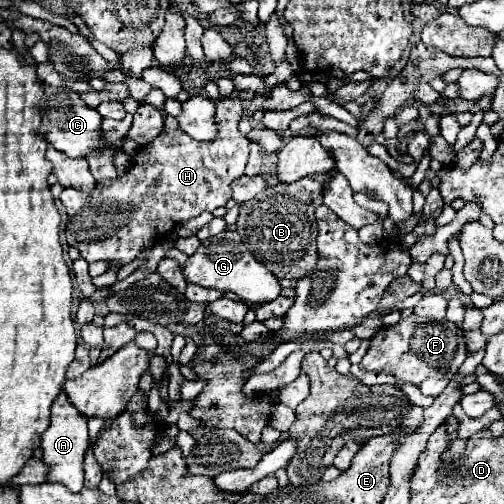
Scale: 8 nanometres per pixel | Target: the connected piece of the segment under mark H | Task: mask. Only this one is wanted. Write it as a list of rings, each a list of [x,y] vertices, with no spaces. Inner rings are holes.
[[[225,97],[225,99],[219,99],[219,101],[217,101],[217,107],[215,107],[215,123],[217,123],[217,137],[215,137],[215,139],[211,139],[211,141],[195,141],[195,139],[191,139],[187,133],[183,133],[181,129],[175,129],[175,131],[169,131],[169,133],[161,133],[161,135],[157,135],[151,143],[143,145],[143,147],[137,151],[137,155],[133,157],[131,169],[129,169],[123,177],[117,177],[115,181],[103,181],[103,183],[101,183],[101,189],[99,189],[97,193],[85,195],[85,193],[79,193],[79,191],[75,191],[75,189],[71,189],[71,187],[69,187],[69,189],[63,189],[61,195],[59,195],[59,199],[61,199],[61,203],[65,205],[65,211],[67,211],[67,215],[69,215],[69,221],[67,221],[67,227],[65,227],[65,239],[67,239],[67,243],[69,243],[71,247],[77,247],[77,249],[81,251],[81,257],[87,259],[89,263],[101,261],[101,259],[103,259],[103,261],[107,261],[109,265],[115,265],[115,263],[117,263],[117,265],[123,265],[123,263],[133,261],[133,259],[139,255],[139,251],[141,251],[143,245],[155,243],[157,239],[161,239],[163,235],[167,235],[169,231],[173,231],[179,223],[189,221],[189,219],[197,217],[197,215],[203,213],[203,211],[215,211],[217,207],[223,207],[223,205],[231,199],[231,183],[233,183],[237,177],[245,175],[245,165],[247,165],[247,157],[249,157],[249,145],[251,145],[251,141],[249,141],[247,137],[243,137],[243,135],[239,133],[239,129],[237,129],[237,123],[239,123],[239,119],[241,119],[241,113],[243,113],[243,101],[241,101],[239,97]]]

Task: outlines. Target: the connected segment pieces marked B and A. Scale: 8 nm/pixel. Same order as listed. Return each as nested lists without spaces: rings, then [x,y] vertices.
[[[337,169],[319,175],[307,175],[295,183],[279,183],[267,187],[259,197],[243,203],[237,217],[237,233],[241,241],[251,249],[253,257],[263,263],[275,277],[301,279],[313,273],[317,265],[317,221],[315,209],[323,203],[323,187],[335,175]]]
[[[63,393],[51,405],[51,425],[41,435],[41,449],[43,449],[43,463],[47,465],[47,483],[61,483],[69,491],[79,493],[83,489],[83,457],[89,449],[89,435],[87,435],[87,419],[79,417],[71,403]]]

